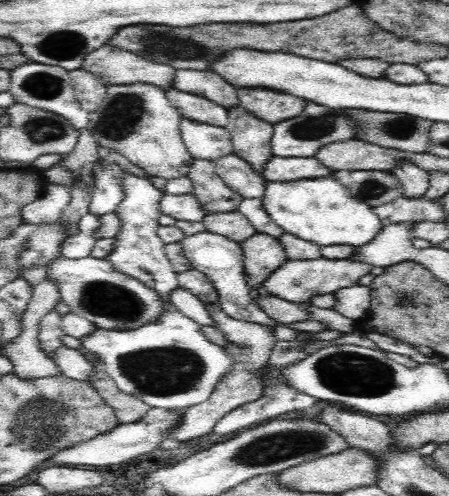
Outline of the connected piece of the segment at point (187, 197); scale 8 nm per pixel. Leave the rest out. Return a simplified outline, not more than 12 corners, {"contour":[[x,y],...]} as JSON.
{"contour":[[165,193],[160,211],[176,220],[207,215],[194,193]]}

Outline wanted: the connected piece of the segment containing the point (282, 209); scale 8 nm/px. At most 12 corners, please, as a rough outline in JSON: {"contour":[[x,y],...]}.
{"contour":[[334,175],[265,183],[285,232],[357,249],[383,225]]}

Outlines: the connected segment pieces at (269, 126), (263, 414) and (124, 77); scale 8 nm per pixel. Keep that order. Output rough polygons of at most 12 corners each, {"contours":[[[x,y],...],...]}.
{"contours":[[[239,104],[225,127],[233,152],[261,175],[271,152],[273,124]],[[275,376],[262,399],[215,422],[212,432],[237,433],[317,402]],[[110,43],[80,69],[105,85],[144,82],[167,91],[177,68]]]}

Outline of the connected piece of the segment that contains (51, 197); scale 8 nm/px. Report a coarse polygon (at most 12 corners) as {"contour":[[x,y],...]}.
{"contour":[[46,181],[22,208],[22,223],[48,224],[72,200],[69,188]]}

